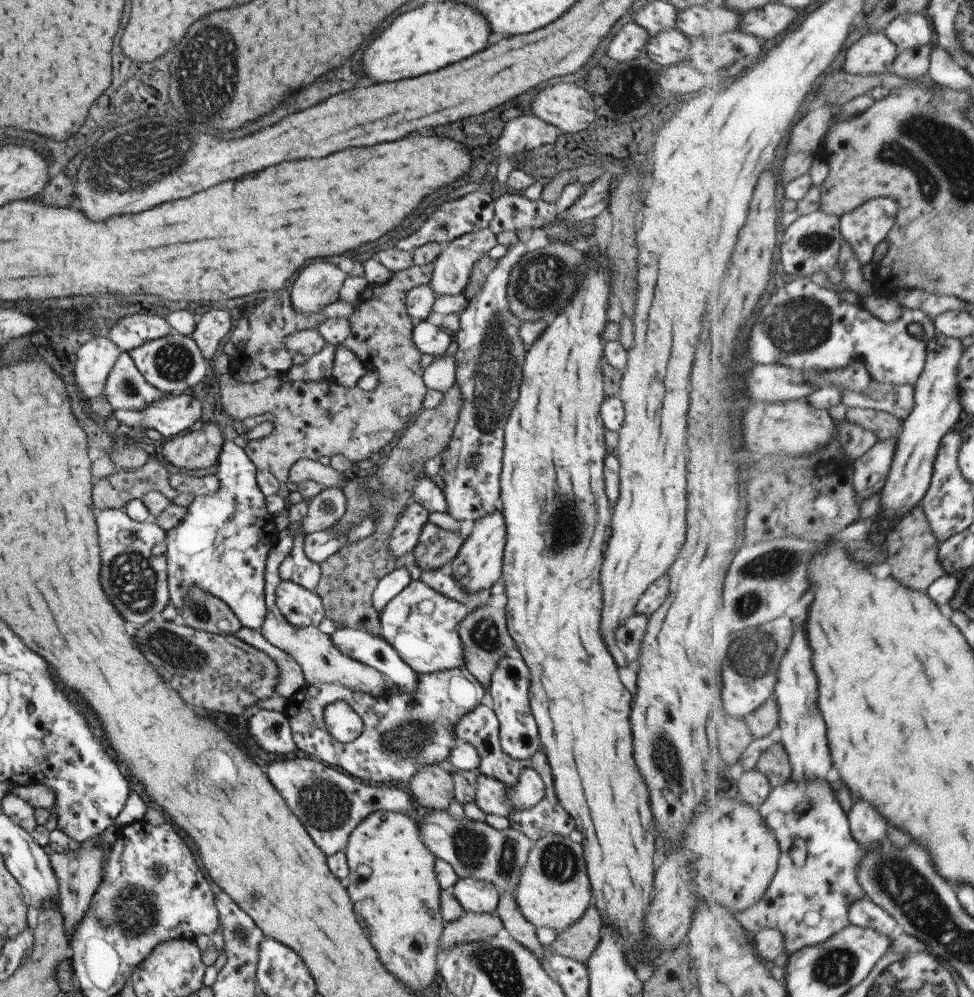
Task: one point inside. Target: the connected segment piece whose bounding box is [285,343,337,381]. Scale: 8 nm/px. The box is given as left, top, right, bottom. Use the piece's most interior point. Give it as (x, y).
(321, 366)

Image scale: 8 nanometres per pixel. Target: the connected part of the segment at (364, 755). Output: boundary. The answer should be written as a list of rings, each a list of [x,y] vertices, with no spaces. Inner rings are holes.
[[[465,666],[433,673],[416,673],[416,676],[418,684],[414,692],[404,692],[400,687],[391,683],[392,687],[389,691],[380,696],[356,691],[340,683],[324,683],[314,686],[305,684],[287,700],[284,711],[289,718],[296,748],[306,752],[308,757],[314,756],[333,767],[340,766],[344,772],[348,772],[354,778],[360,778],[366,782],[372,782],[372,780],[384,782],[385,785],[397,785],[404,782],[408,786],[417,770],[424,765],[426,767],[438,765],[442,761],[449,760],[450,751],[459,742],[454,732],[458,721],[488,700],[482,683],[476,680],[476,677]],[[336,701],[347,702],[363,720],[363,731],[360,736],[346,744],[336,741],[325,723],[325,708]]]

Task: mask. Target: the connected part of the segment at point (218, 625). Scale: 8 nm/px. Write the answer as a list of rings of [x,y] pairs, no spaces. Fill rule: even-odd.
[[[194,585],[187,592],[179,608],[186,625],[215,635],[234,635],[240,630],[241,622],[223,600]]]

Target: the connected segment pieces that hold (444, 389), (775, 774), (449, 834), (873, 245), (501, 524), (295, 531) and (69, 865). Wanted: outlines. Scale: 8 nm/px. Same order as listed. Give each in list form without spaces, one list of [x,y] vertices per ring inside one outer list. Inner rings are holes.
[[[453,350],[423,369],[424,384],[428,389],[446,394],[456,384],[456,361]]]
[[[783,742],[776,743],[759,760],[759,768],[770,777],[773,788],[785,785],[792,780],[793,764],[791,756]]]
[[[434,811],[418,823],[424,844],[437,858],[449,862],[460,879],[473,878],[499,888],[502,895],[515,896],[523,866],[535,842],[522,832],[508,828],[497,831],[486,822],[471,821],[466,817],[456,820],[448,811]]]
[[[880,197],[864,203],[842,217],[843,235],[863,264],[872,263],[876,248],[887,240],[897,223],[900,203],[894,197]]]
[[[491,513],[474,522],[471,533],[466,536],[464,544],[460,547],[451,565],[454,579],[461,587],[471,593],[488,591],[501,579],[506,535],[507,530],[503,513]],[[462,563],[468,566],[468,575],[465,577],[458,574],[458,570],[462,568]]]
[[[295,521],[287,528],[288,532],[294,536],[293,545],[279,566],[279,575],[282,579],[291,580],[314,593],[321,577],[320,565],[312,562],[305,555],[304,545],[307,534],[302,530],[302,523]]]
[[[102,835],[80,843],[81,846],[74,853],[53,853],[49,856],[54,874],[58,879],[59,907],[69,942],[71,935],[77,931],[83,916],[86,916],[91,907],[91,900],[102,879],[102,838],[100,836]]]

